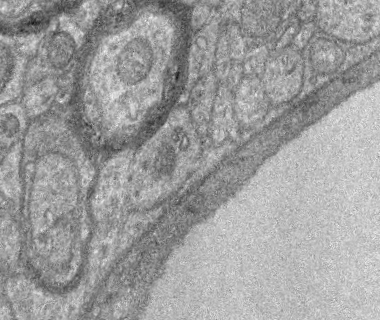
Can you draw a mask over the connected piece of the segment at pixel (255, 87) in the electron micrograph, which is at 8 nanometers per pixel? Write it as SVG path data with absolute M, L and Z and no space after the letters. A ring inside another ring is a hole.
M243 76L234 91L234 113L239 125L251 127L265 116L270 106L261 78Z

